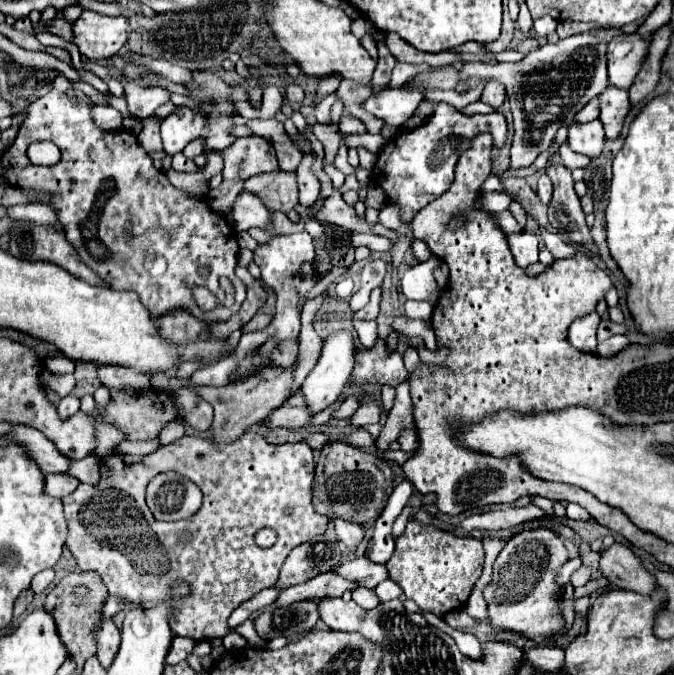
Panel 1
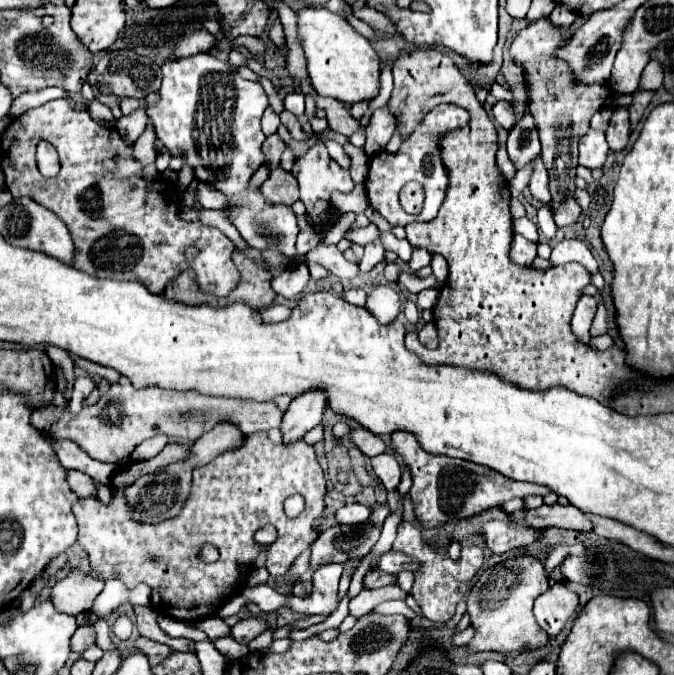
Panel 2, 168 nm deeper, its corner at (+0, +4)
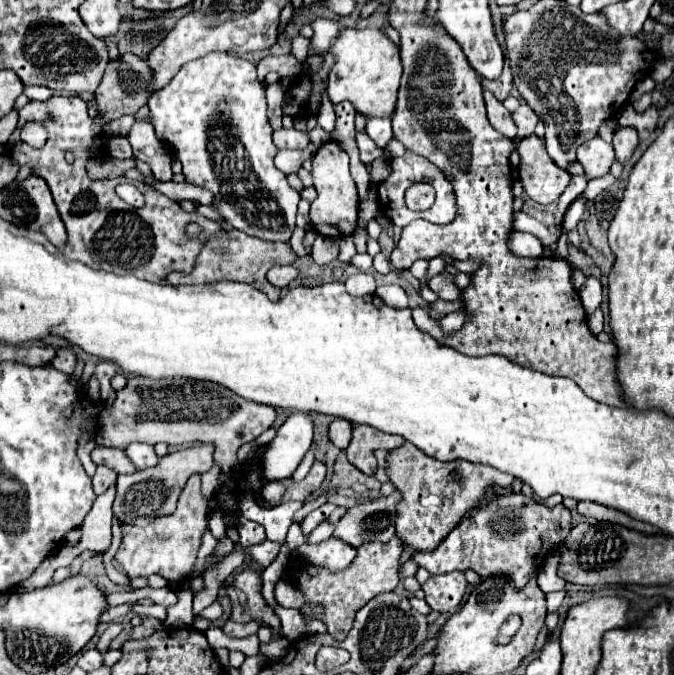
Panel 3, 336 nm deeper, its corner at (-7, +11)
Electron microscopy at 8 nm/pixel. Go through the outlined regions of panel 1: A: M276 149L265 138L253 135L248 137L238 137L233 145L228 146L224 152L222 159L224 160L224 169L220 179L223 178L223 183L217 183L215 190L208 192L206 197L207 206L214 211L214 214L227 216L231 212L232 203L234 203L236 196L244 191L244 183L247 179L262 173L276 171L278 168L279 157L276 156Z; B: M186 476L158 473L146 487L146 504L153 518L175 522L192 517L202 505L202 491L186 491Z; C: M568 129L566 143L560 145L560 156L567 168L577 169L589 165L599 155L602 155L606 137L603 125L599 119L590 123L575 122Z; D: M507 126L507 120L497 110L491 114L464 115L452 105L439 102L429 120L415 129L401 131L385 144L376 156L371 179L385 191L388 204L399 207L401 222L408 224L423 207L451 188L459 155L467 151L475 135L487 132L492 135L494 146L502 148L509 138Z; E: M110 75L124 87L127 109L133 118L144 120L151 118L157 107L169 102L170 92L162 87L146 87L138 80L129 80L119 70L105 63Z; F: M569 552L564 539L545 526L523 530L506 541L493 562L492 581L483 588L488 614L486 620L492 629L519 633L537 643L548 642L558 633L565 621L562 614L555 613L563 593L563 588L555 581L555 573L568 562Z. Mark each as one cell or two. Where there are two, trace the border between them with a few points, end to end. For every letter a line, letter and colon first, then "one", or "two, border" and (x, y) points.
A: one
B: one
C: two, border (566, 142), (575, 152), (586, 155), (590, 159)
D: one
E: one
F: one

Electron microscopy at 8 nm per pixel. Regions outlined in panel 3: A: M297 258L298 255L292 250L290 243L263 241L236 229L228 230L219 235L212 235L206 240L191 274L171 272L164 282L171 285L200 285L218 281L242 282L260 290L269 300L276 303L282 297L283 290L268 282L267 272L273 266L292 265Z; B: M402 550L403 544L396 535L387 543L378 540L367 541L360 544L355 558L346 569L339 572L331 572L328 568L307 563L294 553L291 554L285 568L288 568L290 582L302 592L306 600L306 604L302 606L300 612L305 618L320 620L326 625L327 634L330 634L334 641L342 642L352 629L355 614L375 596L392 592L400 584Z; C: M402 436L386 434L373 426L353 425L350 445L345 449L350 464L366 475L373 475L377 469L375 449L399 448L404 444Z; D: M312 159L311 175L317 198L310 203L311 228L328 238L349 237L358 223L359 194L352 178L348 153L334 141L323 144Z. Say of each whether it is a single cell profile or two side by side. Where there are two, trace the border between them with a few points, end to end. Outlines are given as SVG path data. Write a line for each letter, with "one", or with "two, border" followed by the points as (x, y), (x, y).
A: one
B: one
C: one
D: one

